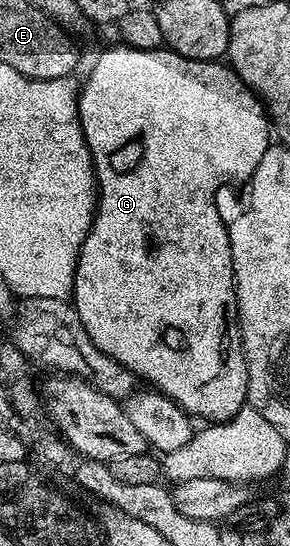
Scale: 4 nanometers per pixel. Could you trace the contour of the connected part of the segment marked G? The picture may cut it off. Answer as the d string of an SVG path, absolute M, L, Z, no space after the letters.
M115 43L112 49L107 49L95 62L91 65L91 70L87 73L87 82L82 82L79 90L79 126L83 132L85 143L91 152L91 162L95 168L95 183L97 186L97 204L95 207L95 222L91 225L89 235L85 239L85 243L79 252L79 258L75 264L75 287L73 290L73 304L77 315L81 319L81 323L85 323L85 331L89 331L89 339L93 339L93 343L101 351L105 351L105 355L109 355L113 359L117 359L117 363L121 363L129 372L134 373L136 378L148 381L148 386L154 387L158 392L163 393L170 399L175 401L182 408L184 413L192 418L204 417L204 422L218 423L227 421L230 417L235 417L237 411L241 411L245 407L247 401L247 364L245 363L245 355L243 354L243 340L239 334L239 308L237 307L237 295L235 294L235 272L233 271L233 259L231 258L231 235L229 232L228 222L223 222L223 217L219 214L219 205L215 202L215 196L219 193L219 188L222 185L231 185L234 181L250 182L251 176L257 171L257 163L261 163L261 159L265 155L265 151L272 144L273 129L269 124L269 114L260 98L252 91L246 83L241 80L231 68L230 64L224 63L222 60L217 61L194 61L188 57L182 57L179 53L174 53L172 49L166 47L162 49L150 49L149 51L141 51L134 49L122 43Z

